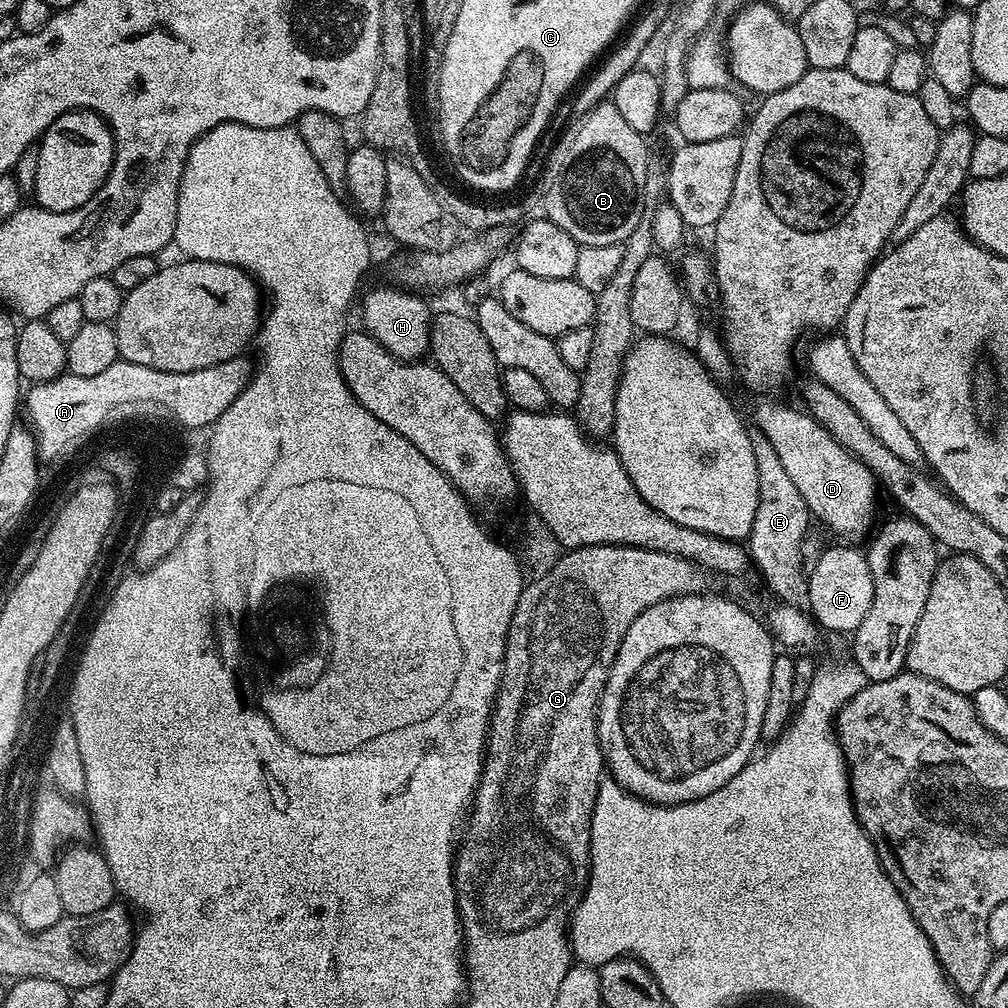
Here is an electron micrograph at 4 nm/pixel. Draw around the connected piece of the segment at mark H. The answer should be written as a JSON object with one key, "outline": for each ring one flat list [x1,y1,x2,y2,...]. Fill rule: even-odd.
{"outline":[[399,286,392,288,372,288,364,296,360,304,360,312,364,315,363,331,373,336,390,354,400,360,420,362,429,355,434,312,428,309,423,295]]}

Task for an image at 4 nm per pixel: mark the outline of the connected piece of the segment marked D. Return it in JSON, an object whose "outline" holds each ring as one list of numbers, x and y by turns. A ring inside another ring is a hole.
{"outline":[[764,400,756,408,754,424,774,446,783,469,786,470,787,475,798,488,798,494,805,499,811,515,817,521,818,519,824,520,825,526,830,531,837,532,840,535,837,537,847,538,852,542,860,542,856,541,860,539,863,541,874,528,872,519,876,516,876,488,878,492,876,475,861,460,857,460,856,457,850,455,813,416,808,415,807,411,799,411,795,412,792,408,775,404,772,400]]}

